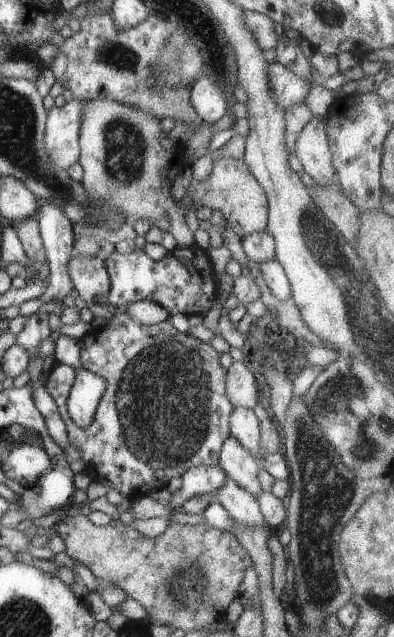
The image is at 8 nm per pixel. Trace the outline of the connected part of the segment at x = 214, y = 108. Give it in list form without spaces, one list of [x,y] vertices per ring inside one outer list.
[[[210,73],[198,78],[189,88],[190,104],[196,114],[202,118],[202,123],[215,123],[227,114],[226,94],[224,90],[214,84]]]

